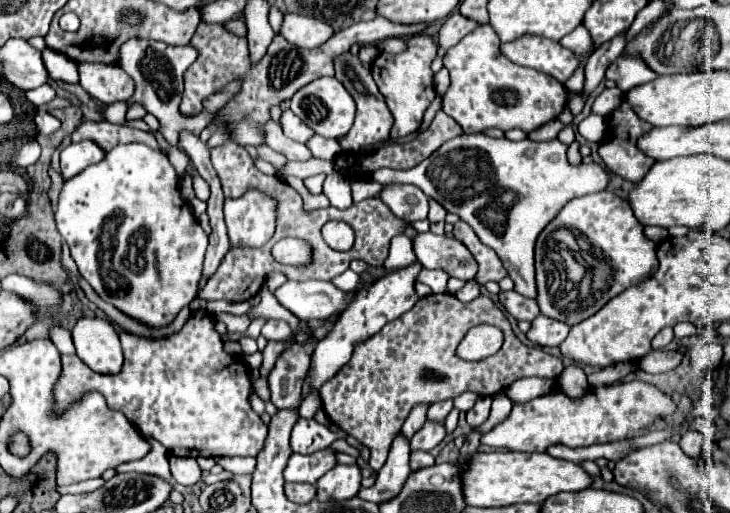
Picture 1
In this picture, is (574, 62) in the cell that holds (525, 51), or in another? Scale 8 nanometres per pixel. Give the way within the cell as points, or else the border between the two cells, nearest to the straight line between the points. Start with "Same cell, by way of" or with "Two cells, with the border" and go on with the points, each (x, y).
Same cell, by way of (548, 45), (557, 59)

